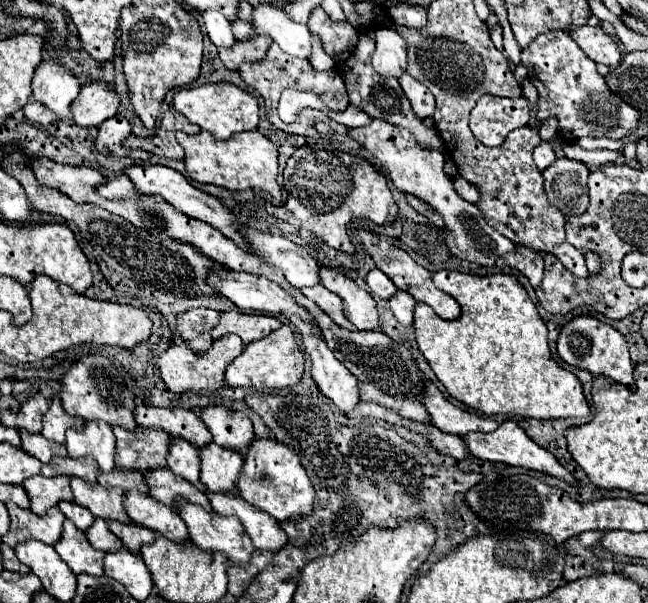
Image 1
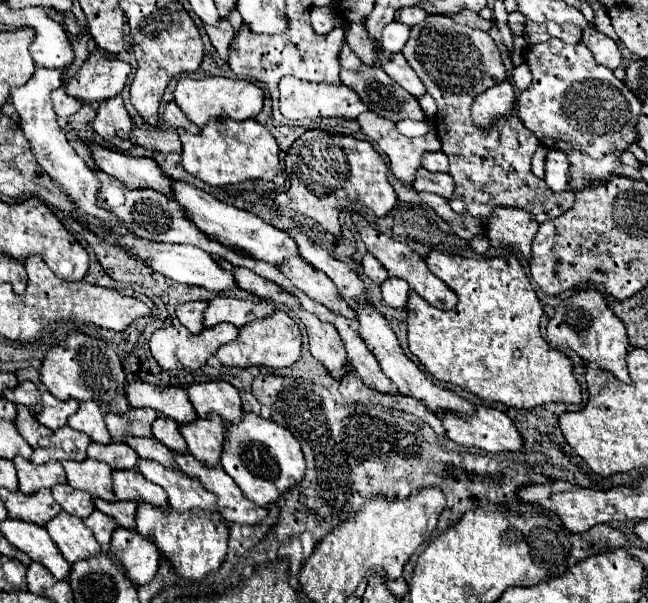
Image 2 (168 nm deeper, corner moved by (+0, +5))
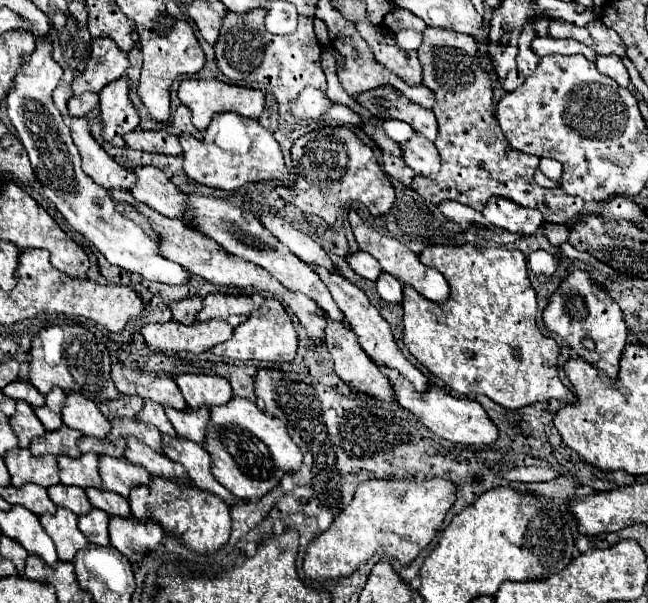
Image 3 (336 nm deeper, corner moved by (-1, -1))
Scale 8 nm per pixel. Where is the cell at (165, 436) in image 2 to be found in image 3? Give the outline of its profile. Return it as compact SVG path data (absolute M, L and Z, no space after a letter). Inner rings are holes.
M146 402L144 408L142 408L142 414L138 414L138 420L156 426L160 430L160 434L176 438L174 428L170 426L170 420L168 420L168 416L164 412L164 406L158 406L156 402Z

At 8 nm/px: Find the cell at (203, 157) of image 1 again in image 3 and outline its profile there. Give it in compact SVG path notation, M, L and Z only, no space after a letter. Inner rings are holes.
M234 112L216 114L204 130L202 140L192 134L180 134L180 144L184 150L184 172L194 182L210 188L236 190L246 182L288 178L288 168L284 166L284 158L274 136L258 120L248 120Z

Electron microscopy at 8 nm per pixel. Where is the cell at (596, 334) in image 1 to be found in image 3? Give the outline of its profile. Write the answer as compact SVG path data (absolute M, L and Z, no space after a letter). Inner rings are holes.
M574 270L550 298L544 310L544 324L594 368L618 378L620 356L626 346L626 324L620 306L584 270Z

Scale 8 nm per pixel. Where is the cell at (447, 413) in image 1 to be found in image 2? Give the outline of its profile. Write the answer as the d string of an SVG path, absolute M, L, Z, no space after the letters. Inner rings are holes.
M357 298L357 306L355 306L355 312L357 312L357 320L359 320L359 336L363 338L363 342L367 344L367 348L373 352L373 356L377 358L383 374L399 388L399 392L403 394L409 394L417 400L421 400L427 410L431 412L445 412L445 410L451 410L451 412L461 412L461 414L473 414L473 404L469 404L465 398L457 396L453 390L449 390L447 386L441 386L441 384L435 384L431 378L427 378L425 372L419 370L419 366L415 362L411 362L405 352L401 350L399 342L397 342L397 336L393 334L393 330L389 328L387 320L363 298Z

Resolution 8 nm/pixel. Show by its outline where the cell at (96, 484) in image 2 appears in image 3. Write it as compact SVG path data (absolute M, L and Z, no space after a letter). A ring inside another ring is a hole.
M84 454L76 460L66 458L66 456L58 456L58 466L60 466L62 484L102 490L102 480L100 480L100 474L98 474L98 456L96 454Z

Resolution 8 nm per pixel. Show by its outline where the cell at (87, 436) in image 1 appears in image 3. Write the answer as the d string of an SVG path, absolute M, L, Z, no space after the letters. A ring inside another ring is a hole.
M82 394L66 396L66 404L62 408L62 420L68 428L74 428L84 436L102 440L110 432L110 420L102 416L102 412L92 400L82 398Z

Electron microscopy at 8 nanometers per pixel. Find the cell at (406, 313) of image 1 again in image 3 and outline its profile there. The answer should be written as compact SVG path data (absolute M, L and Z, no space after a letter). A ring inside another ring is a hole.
M382 274L378 278L376 290L382 296L382 300L388 304L400 304L402 302L402 284L390 274Z

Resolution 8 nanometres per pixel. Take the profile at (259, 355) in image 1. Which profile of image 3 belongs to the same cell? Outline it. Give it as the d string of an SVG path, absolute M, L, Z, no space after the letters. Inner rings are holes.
M266 298L266 302L250 314L250 318L234 328L234 334L228 342L222 342L212 348L216 356L226 356L230 360L248 362L248 360L260 360L260 362L292 362L298 350L298 336L294 330L294 324L284 310L284 306L276 298Z

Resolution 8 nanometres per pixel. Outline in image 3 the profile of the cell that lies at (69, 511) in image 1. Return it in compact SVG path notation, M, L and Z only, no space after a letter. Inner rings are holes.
M62 484L52 486L48 488L48 496L56 506L72 510L76 516L84 516L88 510L92 510L86 492L76 486L62 486Z

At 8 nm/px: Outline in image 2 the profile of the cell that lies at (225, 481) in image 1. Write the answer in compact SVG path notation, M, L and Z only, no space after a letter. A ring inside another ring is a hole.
M213 412L213 416L197 418L195 424L179 426L179 432L189 446L189 452L197 460L205 462L207 466L219 466L221 446L225 438L225 424L221 416Z

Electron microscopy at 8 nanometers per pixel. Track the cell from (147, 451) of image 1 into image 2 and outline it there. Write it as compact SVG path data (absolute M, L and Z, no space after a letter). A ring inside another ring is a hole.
M131 408L125 414L105 414L105 424L115 440L123 440L123 436L151 436L151 422L157 418L153 408Z

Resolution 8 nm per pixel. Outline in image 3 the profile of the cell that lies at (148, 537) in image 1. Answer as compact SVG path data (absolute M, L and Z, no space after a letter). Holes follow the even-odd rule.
M86 490L88 500L92 508L104 510L108 516L120 516L120 518L130 518L130 504L126 498L120 494L108 492L108 490Z

